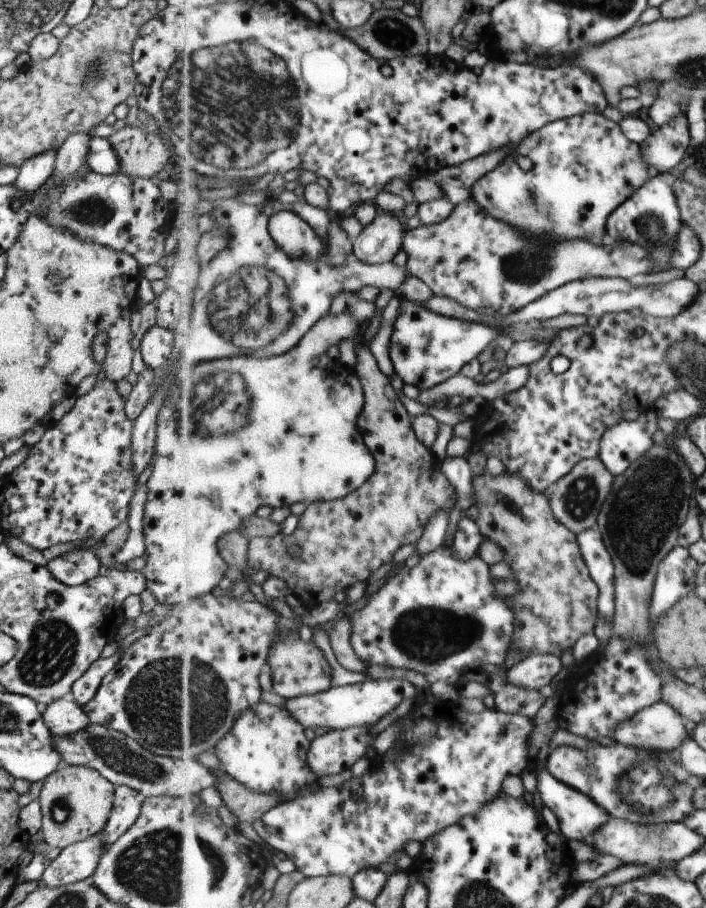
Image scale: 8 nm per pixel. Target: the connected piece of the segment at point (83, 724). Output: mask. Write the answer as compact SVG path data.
M61 697L45 707L42 716L43 724L55 737L65 737L82 731L90 724L87 715L73 698Z

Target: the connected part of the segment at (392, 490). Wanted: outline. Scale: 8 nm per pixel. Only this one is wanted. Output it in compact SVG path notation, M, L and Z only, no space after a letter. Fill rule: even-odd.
M369 347L357 348L359 364L357 372L365 386L365 412L361 413L359 425L364 435L365 444L368 444L372 455L376 457L376 471L369 480L355 492L342 499L334 501L317 501L308 505L299 517L295 530L286 535L264 534L250 538L248 546L248 567L253 570L265 570L270 576L283 580L293 591L294 596L308 608L337 600L337 592L345 592L346 588L364 582L371 578L383 564L391 563L395 552L400 546L413 544L416 546L424 535L429 521L441 511L449 511L456 505L458 496L456 488L443 472L442 462L435 458L435 454L419 442L412 427L412 416L407 412L405 404L399 400L395 388L391 386L390 378L381 372L375 356L369 353ZM291 545L299 545L302 555L293 558L288 554Z

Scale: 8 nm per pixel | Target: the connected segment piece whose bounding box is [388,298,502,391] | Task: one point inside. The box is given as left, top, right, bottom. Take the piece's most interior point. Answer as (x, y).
(425, 348)

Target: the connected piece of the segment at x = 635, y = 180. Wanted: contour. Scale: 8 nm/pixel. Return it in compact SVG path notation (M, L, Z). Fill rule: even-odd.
M590 112L553 121L526 136L515 153L510 153L494 171L488 172L474 184L472 196L486 213L499 222L521 228L529 240L536 240L535 235L531 235L535 232L553 234L563 241L565 238L579 238L593 244L603 244L608 218L647 183L651 175L642 146L629 140L619 123L603 118L603 114ZM518 154L531 160L531 169L523 170L517 164L515 157Z

